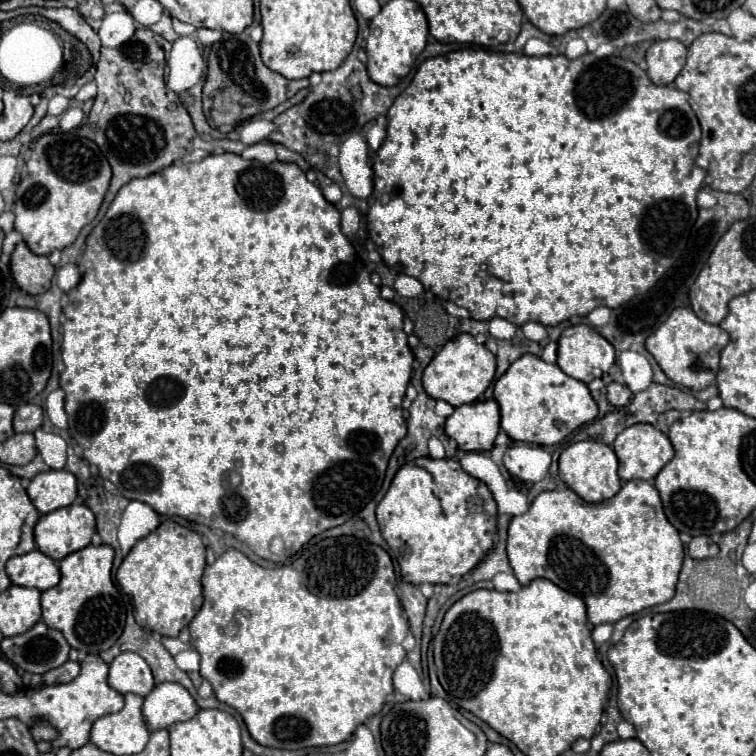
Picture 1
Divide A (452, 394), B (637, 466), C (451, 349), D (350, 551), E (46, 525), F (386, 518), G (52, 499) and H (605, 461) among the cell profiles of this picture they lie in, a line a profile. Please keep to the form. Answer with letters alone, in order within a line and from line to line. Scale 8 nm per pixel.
A C
B
D
E
F
G
H

